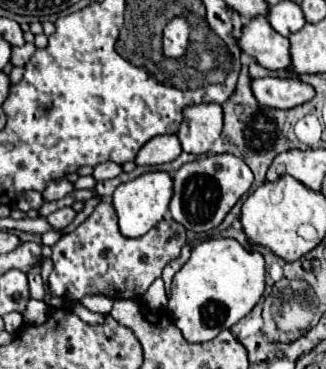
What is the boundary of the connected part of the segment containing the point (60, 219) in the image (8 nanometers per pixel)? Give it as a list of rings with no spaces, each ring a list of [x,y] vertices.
[[[61,208],[61,210],[57,210],[57,212],[53,212],[53,214],[49,214],[47,216],[47,222],[53,226],[53,228],[65,228],[65,226],[69,226],[71,222],[73,222],[73,218],[75,218],[75,210],[73,208]]]

